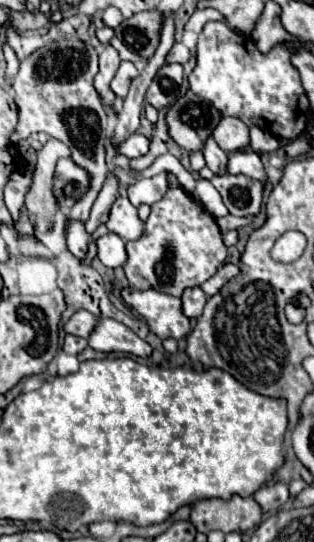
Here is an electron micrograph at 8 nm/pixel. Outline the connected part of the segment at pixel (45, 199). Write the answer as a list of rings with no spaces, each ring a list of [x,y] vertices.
[[[49,138],[47,144],[37,152],[33,184],[25,196],[25,206],[29,210],[29,218],[41,232],[47,232],[53,226],[57,202],[51,192],[51,186],[53,186],[55,164],[63,156],[71,156],[71,150],[61,140],[55,138]]]

